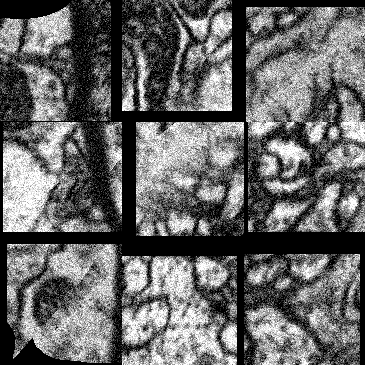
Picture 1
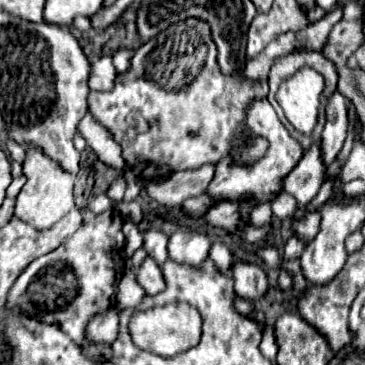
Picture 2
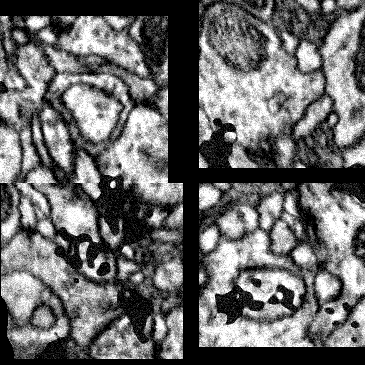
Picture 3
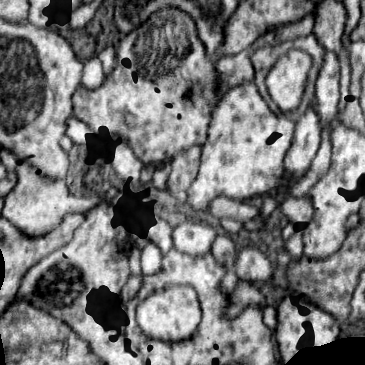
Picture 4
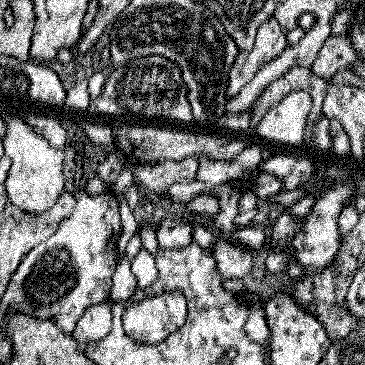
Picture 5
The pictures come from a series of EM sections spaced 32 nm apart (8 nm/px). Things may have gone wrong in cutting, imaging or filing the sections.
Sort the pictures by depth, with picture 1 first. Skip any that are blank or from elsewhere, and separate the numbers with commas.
1, 5, 2, 3, 4

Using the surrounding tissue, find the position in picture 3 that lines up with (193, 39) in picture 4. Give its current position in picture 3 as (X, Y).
(203, 31)

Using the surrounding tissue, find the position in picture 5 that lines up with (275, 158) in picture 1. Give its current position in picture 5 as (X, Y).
(272, 174)

